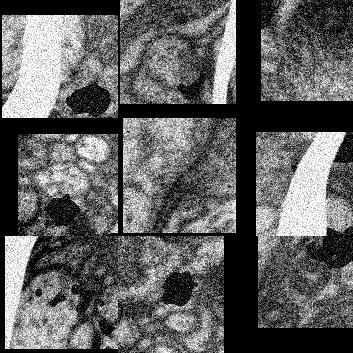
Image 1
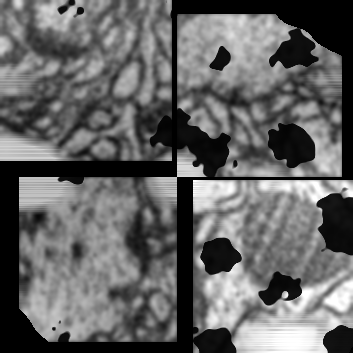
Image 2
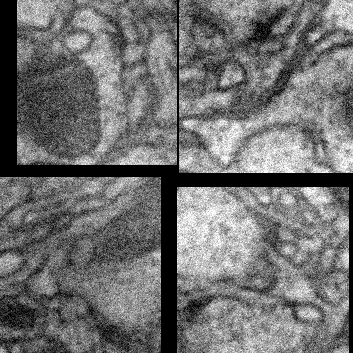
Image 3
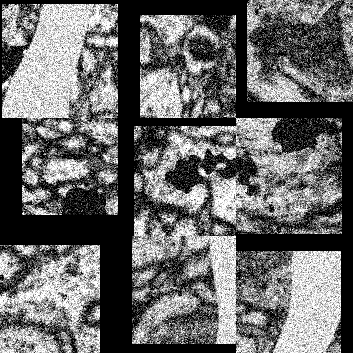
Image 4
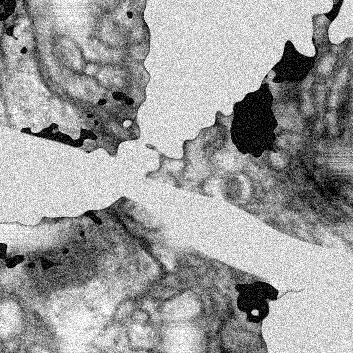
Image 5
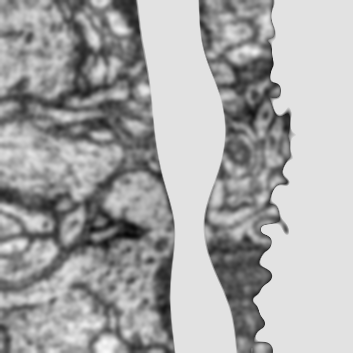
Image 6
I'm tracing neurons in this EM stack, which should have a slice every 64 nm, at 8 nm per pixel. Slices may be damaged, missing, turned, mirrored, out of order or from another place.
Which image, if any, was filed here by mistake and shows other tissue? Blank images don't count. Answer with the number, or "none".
1

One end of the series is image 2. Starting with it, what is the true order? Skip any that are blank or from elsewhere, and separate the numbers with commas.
2, 3, 6, 4, 5

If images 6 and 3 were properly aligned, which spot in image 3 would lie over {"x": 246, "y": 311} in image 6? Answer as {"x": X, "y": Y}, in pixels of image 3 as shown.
{"x": 66, "y": 131}

